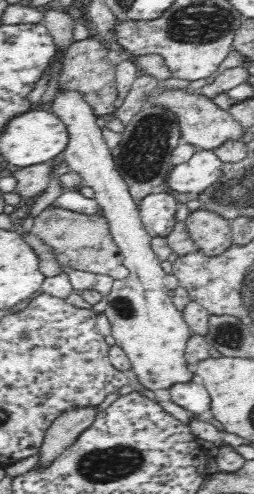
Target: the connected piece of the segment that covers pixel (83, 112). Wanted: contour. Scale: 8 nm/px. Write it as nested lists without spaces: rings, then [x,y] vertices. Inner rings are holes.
[[[58,89],[54,102],[47,108],[66,125],[68,131],[68,144],[60,159],[69,165],[71,171],[83,176],[83,185],[94,189],[95,201],[103,210],[112,238],[120,247],[124,266],[128,269],[127,277],[115,280],[107,296],[108,303],[103,314],[113,327],[112,336],[130,360],[131,369],[137,374],[141,386],[155,392],[171,389],[171,385],[191,383],[194,375],[187,370],[188,362],[185,360],[191,329],[173,300],[169,299],[168,292],[167,303],[147,303],[163,301],[163,293],[168,289],[163,287],[166,273],[150,246],[152,237],[141,221],[138,204],[116,167],[112,147],[105,142],[98,117],[93,114],[82,93],[73,89]]]

